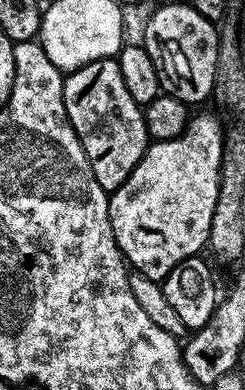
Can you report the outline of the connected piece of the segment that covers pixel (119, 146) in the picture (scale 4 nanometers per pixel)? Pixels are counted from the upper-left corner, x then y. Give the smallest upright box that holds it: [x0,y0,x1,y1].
[63,57,149,191]

